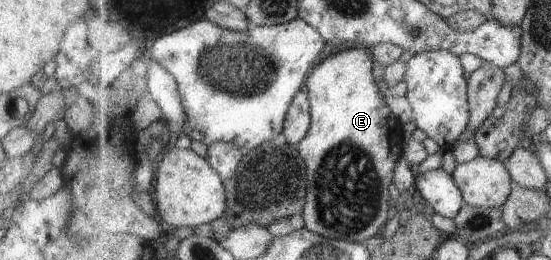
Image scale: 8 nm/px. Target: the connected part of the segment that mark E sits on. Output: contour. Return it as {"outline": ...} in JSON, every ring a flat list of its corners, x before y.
{"outline":[[352,47,336,52,315,67,305,86,310,101,311,129,297,145,299,151,302,151,302,157,306,159,310,187,306,209,302,213,306,229,326,238,348,239,363,244,381,234,391,219,393,209,390,185,395,182,396,169,405,146,399,132,403,125,380,95,372,61,369,50,364,47]]}

